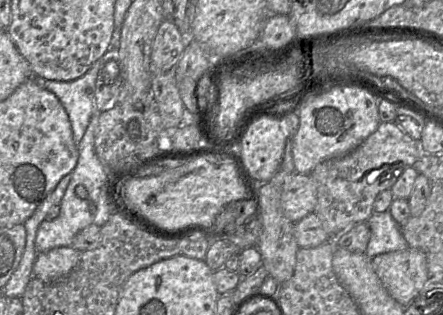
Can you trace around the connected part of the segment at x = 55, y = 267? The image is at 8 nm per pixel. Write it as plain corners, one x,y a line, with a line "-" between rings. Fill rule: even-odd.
72,246
53,248
45,253
37,252
33,265
33,277
45,283
57,282
73,270
81,253

